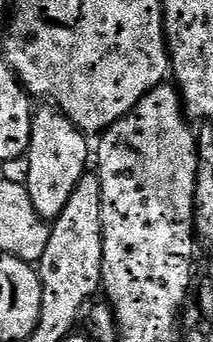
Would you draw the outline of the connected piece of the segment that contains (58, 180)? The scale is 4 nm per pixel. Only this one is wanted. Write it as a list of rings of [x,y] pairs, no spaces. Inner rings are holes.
[[[44,103],[44,108],[36,107],[31,117],[31,141],[27,147],[25,163],[27,177],[25,183],[33,210],[45,221],[53,222],[69,206],[69,197],[77,190],[77,182],[88,175],[88,137],[54,103]]]

